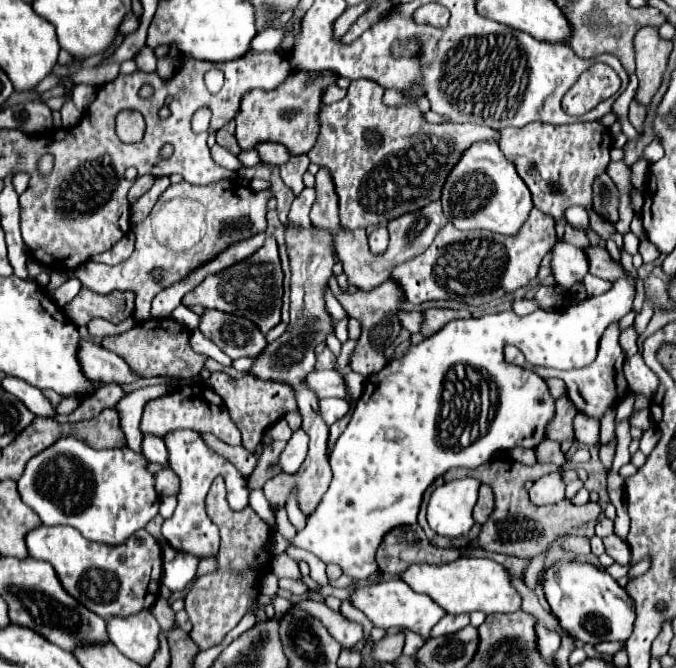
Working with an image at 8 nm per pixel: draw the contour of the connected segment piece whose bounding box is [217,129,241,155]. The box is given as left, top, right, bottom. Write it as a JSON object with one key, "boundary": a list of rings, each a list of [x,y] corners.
{"boundary":[[[221,129],[221,131],[217,131],[217,143],[221,145],[221,147],[225,147],[225,149],[229,149],[233,155],[239,155],[241,153],[241,147],[239,147],[239,143],[237,143],[237,139],[231,135],[231,133],[227,133],[225,129]]]}

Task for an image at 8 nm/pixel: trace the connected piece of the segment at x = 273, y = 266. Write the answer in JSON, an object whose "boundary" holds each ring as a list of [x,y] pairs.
{"boundary":[[[273,237],[265,241],[265,245],[247,257],[245,261],[207,277],[195,291],[183,297],[183,305],[203,305],[209,309],[217,309],[223,313],[231,313],[237,317],[245,317],[259,325],[261,333],[267,335],[281,321],[281,295],[283,295],[283,271],[279,263],[277,243]]]}

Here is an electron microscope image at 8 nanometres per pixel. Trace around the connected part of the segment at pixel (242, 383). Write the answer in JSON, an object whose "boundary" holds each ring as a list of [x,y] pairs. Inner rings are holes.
{"boundary":[[[217,371],[217,373],[211,373],[207,385],[211,389],[215,389],[223,401],[225,401],[225,407],[229,409],[229,415],[236,424],[237,428],[241,432],[243,437],[243,445],[247,451],[255,451],[257,445],[261,443],[263,439],[263,431],[278,421],[288,412],[295,411],[297,409],[297,399],[295,399],[295,389],[283,381],[263,381],[259,379],[257,375],[245,375],[241,379],[231,379],[227,373],[223,371]]]}

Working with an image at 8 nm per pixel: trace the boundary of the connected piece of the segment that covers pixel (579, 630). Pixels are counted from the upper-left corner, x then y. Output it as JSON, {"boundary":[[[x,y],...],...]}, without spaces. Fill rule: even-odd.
{"boundary":[[[561,561],[557,567],[545,573],[543,589],[561,627],[575,639],[595,645],[601,641],[625,643],[631,637],[635,623],[635,603],[627,591],[603,569],[589,563]]]}

